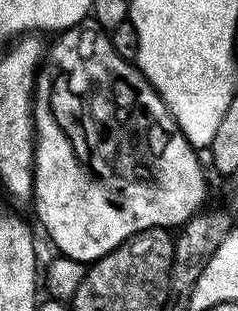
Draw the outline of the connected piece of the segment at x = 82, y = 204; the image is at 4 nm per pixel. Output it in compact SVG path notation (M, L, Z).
M86 20L69 30L62 30L56 35L57 43L48 47L43 58L43 65L38 69L33 92L33 129L35 145L33 147L33 197L31 205L41 221L43 229L49 233L51 241L57 245L61 254L66 254L73 264L92 264L107 256L119 244L126 242L132 234L140 230L150 230L156 226L166 228L180 227L189 221L206 205L205 197L209 194L209 186L205 183L205 170L197 159L198 151L181 135L177 129L177 121L169 115L169 109L160 94L145 79L145 75L137 69L130 59L119 56L111 44L109 34L92 20Z

